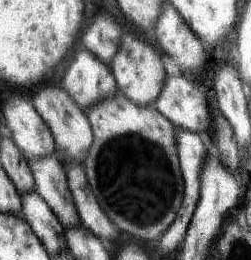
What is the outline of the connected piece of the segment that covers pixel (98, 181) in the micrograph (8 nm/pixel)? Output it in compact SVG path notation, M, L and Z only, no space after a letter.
M116 92L116 95L109 100L101 101L100 104L96 104L92 108L86 110L87 118L89 119L91 130L93 131L93 142L90 146L82 166L84 168L90 189L94 193L96 201L99 203L101 210L109 217L109 220L116 226L122 233L128 233L136 239L146 239L146 241L152 241L156 237L160 237L168 227L170 223L176 219L176 213L183 202L183 195L185 194L184 182L182 172L179 166L179 157L177 154L177 129L175 125L154 107L139 106L133 101L130 101L122 92Z

